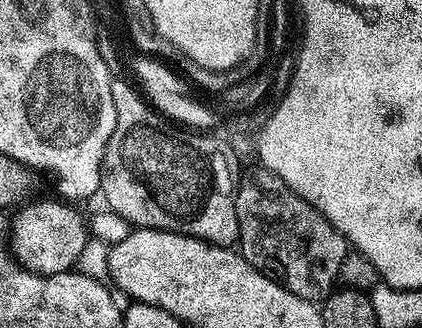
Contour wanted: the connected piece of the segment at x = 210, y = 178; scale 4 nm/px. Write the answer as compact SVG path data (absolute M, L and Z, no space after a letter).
M114 78L111 97L115 101L115 129L107 141L99 188L100 194L105 194L109 202L106 203L108 210L119 213L119 217L137 229L150 227L160 231L174 231L220 247L236 244L239 221L233 204L235 171L233 175L234 164L226 148L218 140L217 144L215 140L208 139L208 134L194 133L189 129L176 131L177 127L162 118L132 82Z

